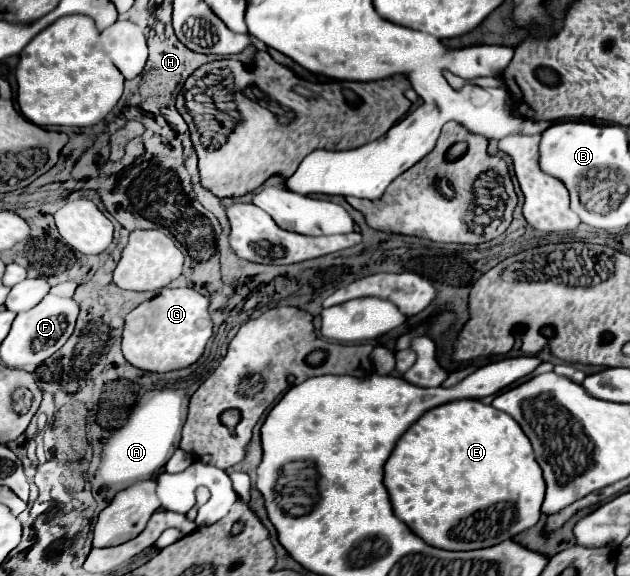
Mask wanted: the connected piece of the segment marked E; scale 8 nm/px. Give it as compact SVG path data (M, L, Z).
M454 400L454 402L446 402L434 410L428 410L426 414L422 414L404 434L402 438L396 442L390 458L384 464L384 486L388 490L390 504L394 508L394 514L416 534L420 536L424 542L428 542L430 546L442 548L442 550L476 550L476 548L488 548L494 546L502 540L508 540L512 536L516 536L522 530L532 528L538 520L540 520L540 506L542 506L542 494L544 494L544 478L542 478L542 470L538 466L538 462L534 460L534 452L532 452L532 444L526 438L526 434L522 432L522 428L518 426L516 420L512 420L506 412L496 410L494 406L486 406L480 400Z

